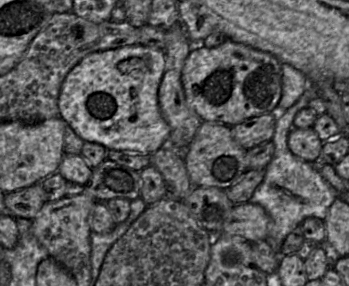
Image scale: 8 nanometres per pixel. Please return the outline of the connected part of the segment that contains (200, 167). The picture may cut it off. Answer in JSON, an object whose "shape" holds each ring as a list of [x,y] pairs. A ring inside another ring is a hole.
{"shape":[[[203,121],[183,153],[183,160],[194,187],[227,190],[247,171],[246,152],[233,138],[231,128],[221,123]]]}

